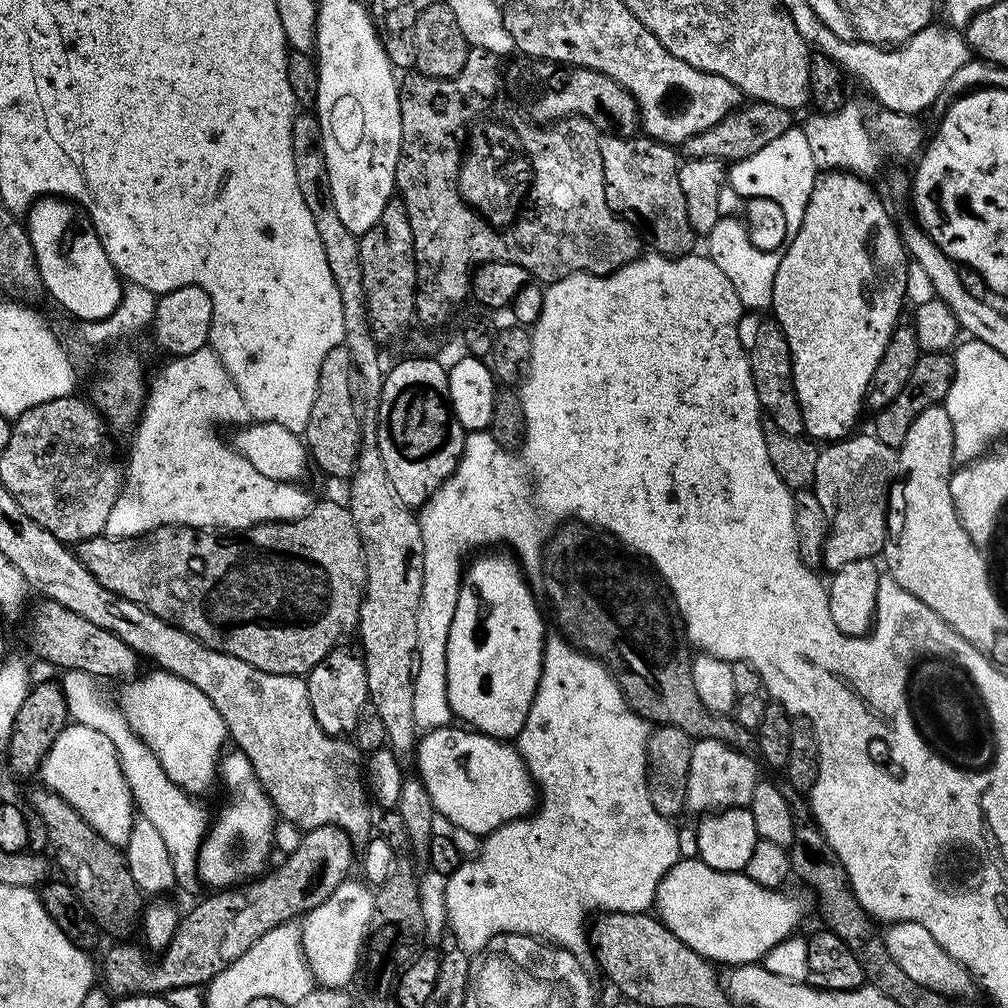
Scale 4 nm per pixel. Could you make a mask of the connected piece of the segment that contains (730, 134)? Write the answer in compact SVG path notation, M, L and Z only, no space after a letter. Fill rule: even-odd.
M748 102L731 112L722 122L710 126L710 130L702 130L702 134L694 134L682 145L682 152L689 160L698 158L714 158L725 162L735 162L750 158L750 154L758 154L762 146L774 142L786 130L794 127L793 113L782 106L773 104L761 104L759 102Z

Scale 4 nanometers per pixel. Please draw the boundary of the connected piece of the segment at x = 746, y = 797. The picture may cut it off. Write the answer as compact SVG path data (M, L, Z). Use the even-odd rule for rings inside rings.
M698 740L692 745L690 774L686 786L686 808L690 813L711 814L721 808L746 808L751 805L756 776L757 761L746 752L739 752L729 744L717 740Z

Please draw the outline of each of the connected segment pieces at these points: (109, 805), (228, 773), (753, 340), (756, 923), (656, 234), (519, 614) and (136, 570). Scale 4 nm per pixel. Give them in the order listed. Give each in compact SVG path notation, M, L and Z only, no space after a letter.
M69 723L54 738L38 776L44 779L41 780L43 787L57 792L74 811L86 818L91 828L106 838L106 842L117 846L127 844L134 819L134 801L122 774L114 742L110 742L102 730L94 730L85 724Z
M230 752L221 759L218 769L222 784L228 787L228 801L221 806L220 813L213 820L211 817L206 835L200 841L200 852L196 856L199 883L209 884L212 890L227 890L239 885L245 878L263 876L269 871L268 859L274 853L276 843L278 813L272 807L272 799L265 794L260 779L254 774L252 764L243 752Z
M741 315L738 322L738 338L742 342L744 352L748 355L750 370L754 378L754 390L758 394L758 402L763 415L770 421L773 429L787 435L804 436L804 419L794 390L790 346L779 324L771 319L759 320L756 316L759 315Z
M681 858L667 872L654 901L660 923L690 950L717 965L755 964L799 929L800 904L784 890L763 888L743 872L714 870L698 858L691 859Z
M637 134L635 136L600 136L600 153L602 154L602 174L606 186L606 202L613 214L626 223L632 225L645 241L648 240L651 251L661 256L690 256L692 248L698 243L696 231L690 226L690 218L686 214L686 194L682 194L682 182L678 182L678 170L681 161L676 160L677 149L670 144L663 144L661 140L654 140L651 136Z
M511 555L484 556L467 565L462 576L454 622L446 638L446 694L452 715L461 725L505 742L519 737L524 729L534 694L544 669L544 620L528 589L525 573Z
M317 499L313 503L312 511L297 520L272 520L268 524L255 524L239 530L213 530L211 528L191 528L185 524L167 524L137 536L114 538L101 534L77 543L74 551L76 557L82 562L82 566L86 566L86 570L90 570L90 574L94 574L94 578L98 578L98 582L102 586L106 586L106 590L110 590L122 598L130 598L130 602L150 610L150 614L154 614L166 622L178 626L186 634L193 636L195 640L201 640L206 646L230 654L234 658L242 658L242 662L270 674L307 677L310 669L318 666L318 662L322 662L322 658L326 658L326 654L330 654L332 649L343 641L340 640L343 636L348 636L351 632L353 635L360 623L360 607L366 586L364 551L362 542L358 538L358 526L348 507L341 501L339 504L336 500Z

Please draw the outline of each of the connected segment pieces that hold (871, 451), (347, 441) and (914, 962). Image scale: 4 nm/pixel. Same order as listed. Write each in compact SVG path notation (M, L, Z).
M849 435L847 438L829 443L819 449L820 457L814 471L814 491L822 510L830 517L828 537L824 539L823 567L835 570L846 566L846 562L858 562L879 557L884 551L884 540L888 537L888 495L893 480L898 476L897 449L886 446L876 435Z
M347 346L330 350L330 354L322 358L322 370L318 370L318 390L314 394L314 406L310 406L310 422L306 422L306 430L302 433L311 463L317 464L328 476L351 477L358 458L361 413L356 412L352 380L354 384L350 350Z
M897 920L889 923L883 929L882 935L890 958L894 958L894 963L914 982L935 992L941 992L943 996L949 998L972 996L978 992L972 973L941 946L938 938L934 938L934 934L926 930L926 926L913 920Z

